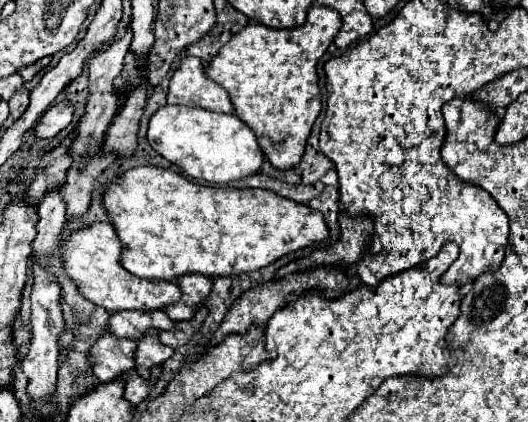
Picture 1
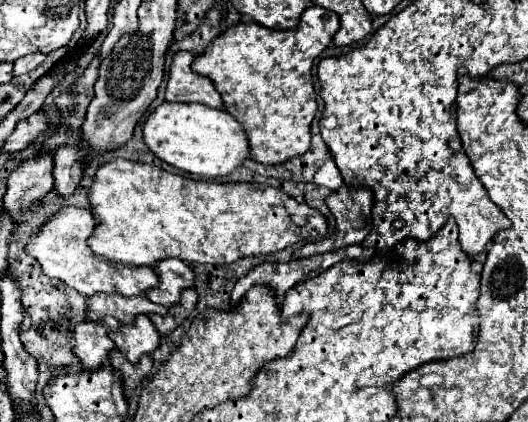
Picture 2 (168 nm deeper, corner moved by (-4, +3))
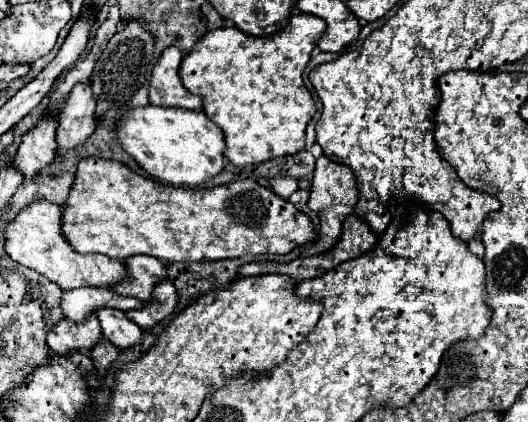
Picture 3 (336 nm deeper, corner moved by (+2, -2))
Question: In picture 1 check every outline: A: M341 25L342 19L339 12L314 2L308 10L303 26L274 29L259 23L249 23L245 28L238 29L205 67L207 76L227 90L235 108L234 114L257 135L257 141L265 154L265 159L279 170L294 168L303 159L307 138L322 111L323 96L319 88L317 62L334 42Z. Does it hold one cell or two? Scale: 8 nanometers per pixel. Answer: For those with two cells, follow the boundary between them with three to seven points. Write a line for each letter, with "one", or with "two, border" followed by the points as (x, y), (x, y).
A: one

